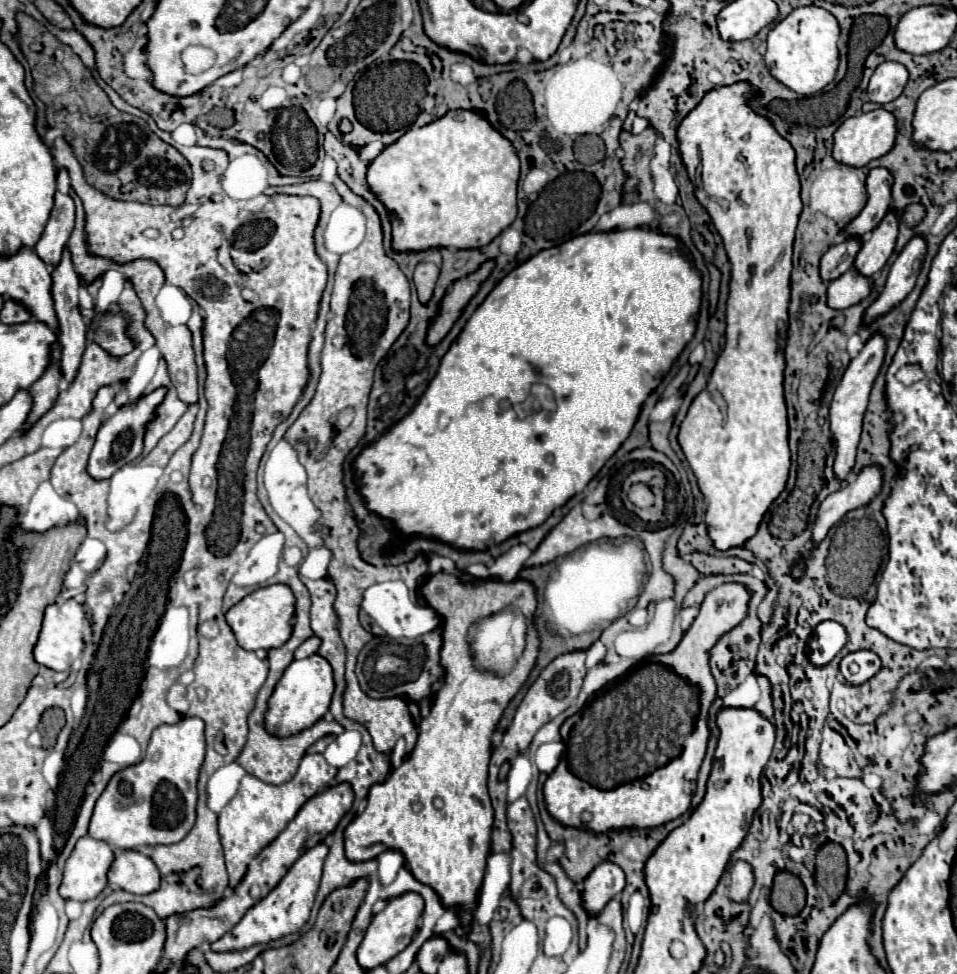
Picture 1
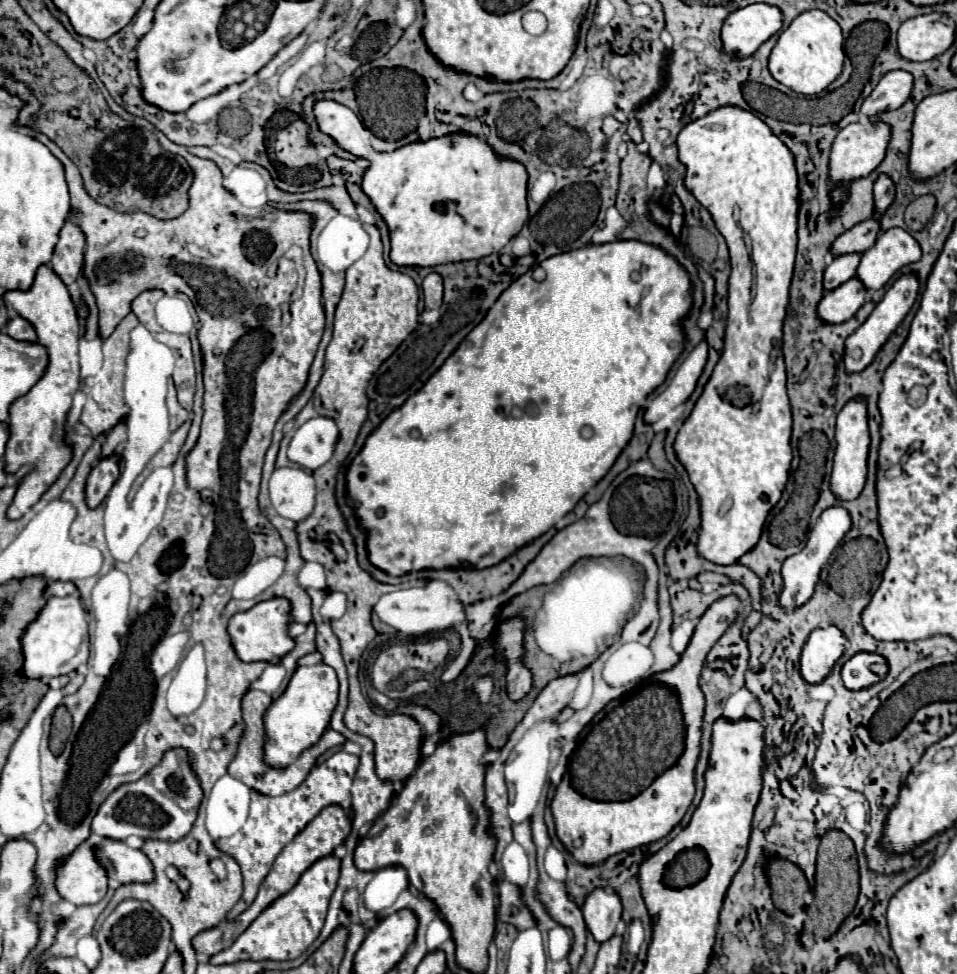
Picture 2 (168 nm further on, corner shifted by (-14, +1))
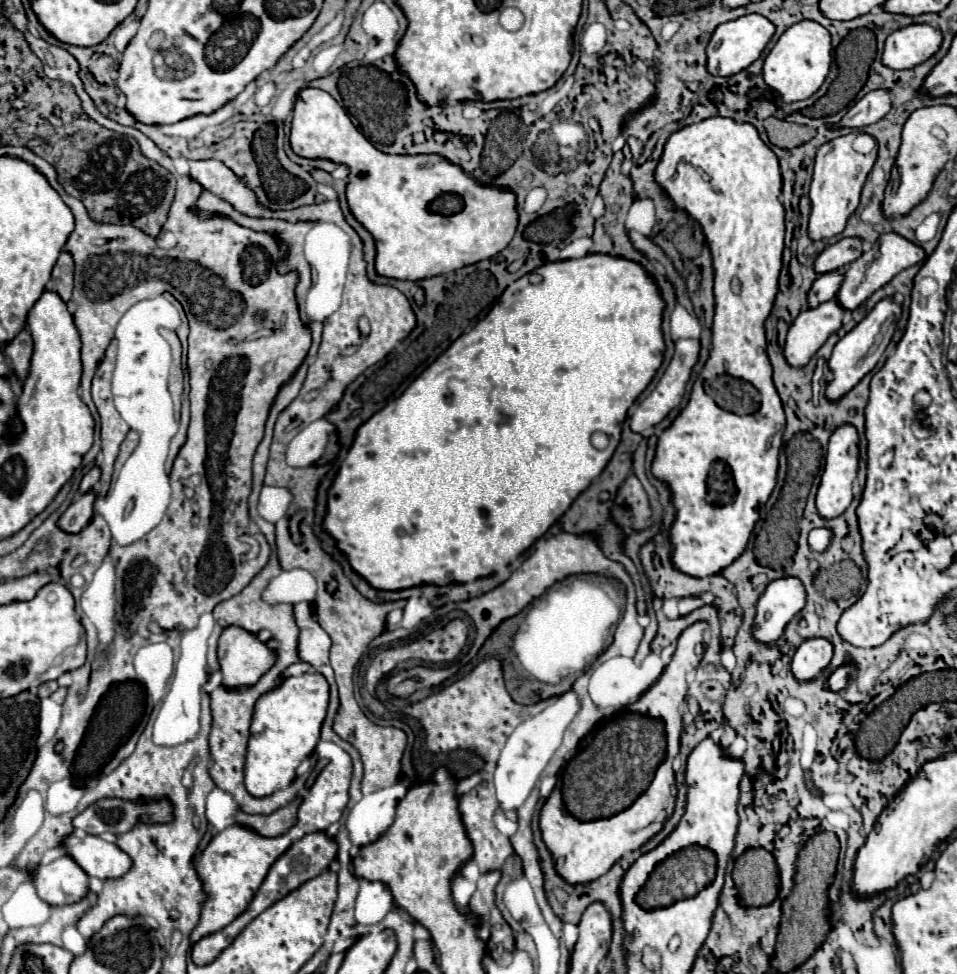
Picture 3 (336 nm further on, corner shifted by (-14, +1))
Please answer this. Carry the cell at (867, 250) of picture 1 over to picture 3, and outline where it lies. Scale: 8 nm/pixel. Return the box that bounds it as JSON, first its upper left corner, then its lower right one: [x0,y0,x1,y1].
[836,233,926,311]

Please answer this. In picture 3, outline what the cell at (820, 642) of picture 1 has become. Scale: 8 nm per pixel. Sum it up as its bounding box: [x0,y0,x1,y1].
[792,639,832,681]

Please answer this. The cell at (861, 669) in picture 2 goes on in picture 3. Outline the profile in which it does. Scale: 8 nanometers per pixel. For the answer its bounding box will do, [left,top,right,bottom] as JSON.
[828,667,852,691]

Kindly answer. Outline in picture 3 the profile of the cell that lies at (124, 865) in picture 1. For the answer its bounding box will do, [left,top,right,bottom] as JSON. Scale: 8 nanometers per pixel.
[60,833,132,879]

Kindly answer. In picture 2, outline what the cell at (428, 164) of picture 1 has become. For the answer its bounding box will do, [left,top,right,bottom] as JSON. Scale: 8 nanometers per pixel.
[314,101,528,267]

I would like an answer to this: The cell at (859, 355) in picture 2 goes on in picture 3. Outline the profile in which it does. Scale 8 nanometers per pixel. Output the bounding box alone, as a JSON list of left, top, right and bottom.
[826,299,902,401]

